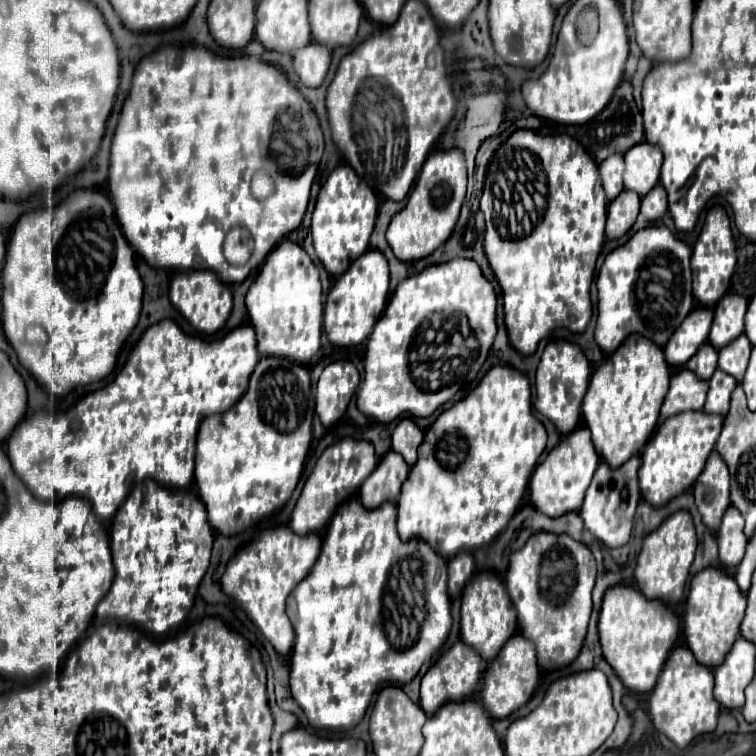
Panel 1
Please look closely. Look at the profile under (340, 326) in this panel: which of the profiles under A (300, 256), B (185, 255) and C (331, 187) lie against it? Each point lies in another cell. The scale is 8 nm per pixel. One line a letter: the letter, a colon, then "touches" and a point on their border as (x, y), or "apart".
A: touches (322, 315)
B: apart
C: touches (351, 262)

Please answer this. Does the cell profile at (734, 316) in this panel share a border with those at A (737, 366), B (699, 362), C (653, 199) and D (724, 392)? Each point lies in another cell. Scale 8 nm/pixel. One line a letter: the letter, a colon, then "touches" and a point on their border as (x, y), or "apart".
A: touches (730, 341)
B: touches (712, 345)
C: apart
D: apart

